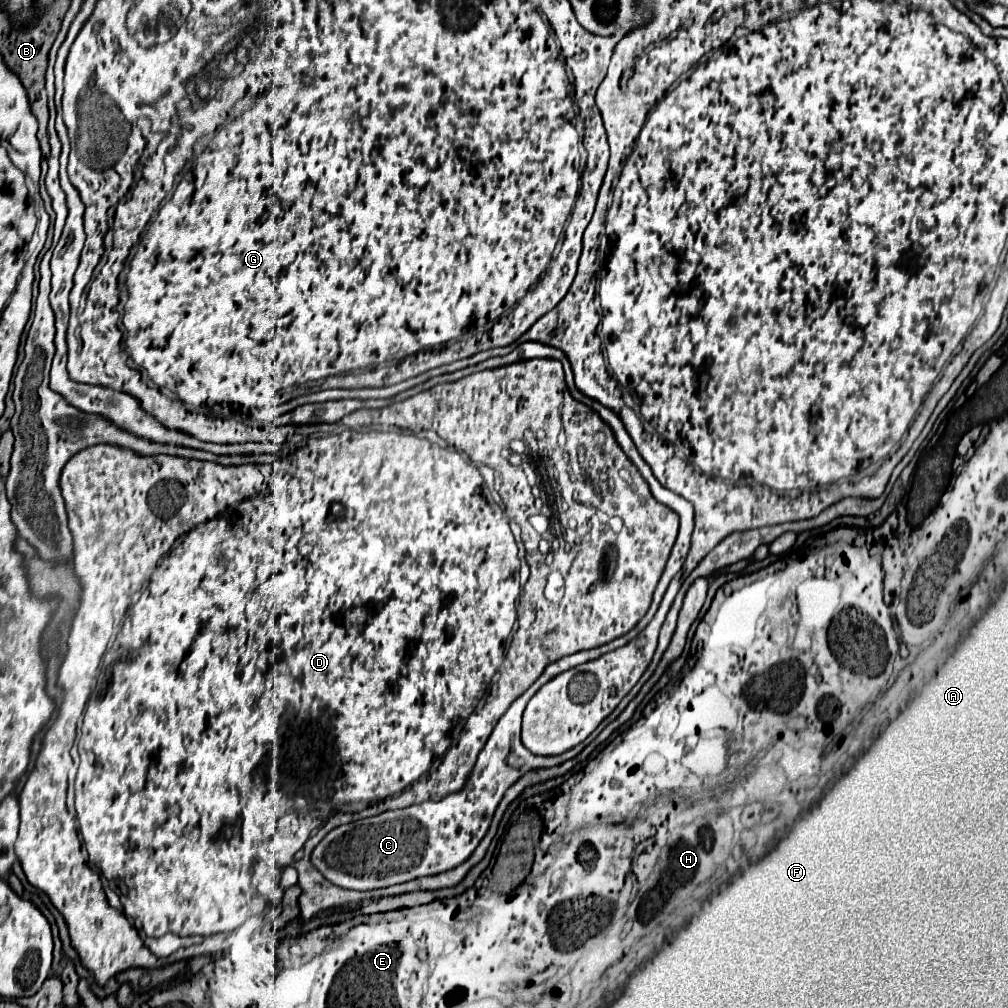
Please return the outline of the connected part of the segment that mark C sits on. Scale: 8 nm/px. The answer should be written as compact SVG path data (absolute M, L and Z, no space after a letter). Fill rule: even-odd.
M666 587L656 589L654 601L652 601L648 613L640 619L640 623L638 623L630 633L626 633L626 635L622 635L622 637L618 637L618 639L614 639L614 641L610 641L610 643L606 643L606 645L600 645L600 647L594 647L594 649L588 649L588 651L572 653L572 655L562 657L560 661L554 661L552 665L548 665L548 669L544 669L544 673L536 679L536 683L532 685L532 689L528 689L528 693L524 693L524 697L518 697L518 699L510 705L508 713L504 713L504 717L500 717L500 721L498 721L498 725L494 727L494 731L492 731L488 743L486 743L484 749L480 751L478 761L476 761L476 765L474 765L474 771L472 771L472 775L470 775L470 779L468 779L468 783L466 783L466 787L464 787L462 791L452 793L452 795L444 797L444 799L438 801L438 803L428 801L428 803L424 803L424 805L412 805L412 807L398 809L398 811L386 811L386 813L368 817L368 819L360 819L360 821L354 821L354 823L340 825L340 827L336 827L336 829L332 829L332 831L314 847L312 857L310 857L310 859L312 859L312 865L314 865L330 883L334 883L334 885L338 885L338 887L368 891L368 889L378 889L378 887L388 887L388 885L404 883L404 881L410 881L410 879L416 879L416 877L424 877L424 875L436 875L436 873L454 869L456 865L464 863L464 861L472 855L472 851L476 849L476 845L480 843L480 839L484 837L484 833L488 831L490 819L492 819L492 815L494 815L494 811L496 811L496 807L498 807L498 803L500 803L504 791L506 791L514 781L518 781L518 779L520 779L526 771L530 771L530 769L560 765L560 763L564 763L566 759L576 757L576 755L584 749L584 745L588 743L588 741L584 741L584 743L576 745L574 749L570 749L568 753L562 753L562 755L556 755L556 757L536 757L534 753L528 753L528 749L524 749L524 745L522 745L522 741L520 741L520 723L522 723L522 711L524 711L526 703L530 701L530 697L532 697L544 683L548 683L552 677L556 677L558 673L562 673L562 671L566 671L566 669L572 669L572 667L576 667L576 665L580 665L580 663L598 659L600 655L604 655L604 653L608 653L608 651L620 647L620 645L626 645L628 641L632 641L632 639L648 625L648 621L654 617L654 613L656 613L656 609L658 609L658 605L660 605L660 601L662 601L664 589L666 589ZM510 757L512 757L512 761L520 761L520 765L518 765L518 767L512 765L512 763L510 763ZM412 817L414 817L414 819L424 827L424 831L426 831L426 847L412 847L412 837L410 837Z

